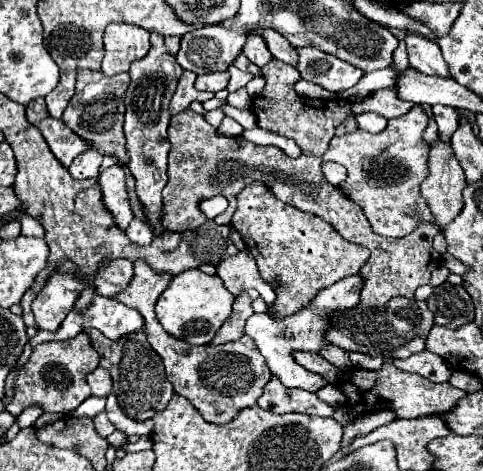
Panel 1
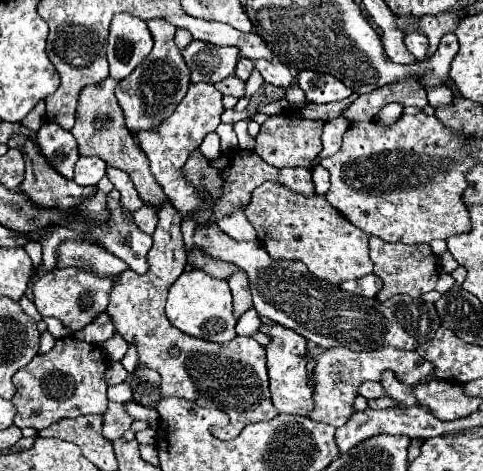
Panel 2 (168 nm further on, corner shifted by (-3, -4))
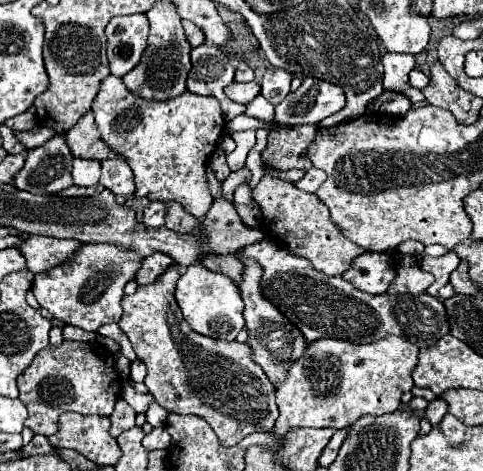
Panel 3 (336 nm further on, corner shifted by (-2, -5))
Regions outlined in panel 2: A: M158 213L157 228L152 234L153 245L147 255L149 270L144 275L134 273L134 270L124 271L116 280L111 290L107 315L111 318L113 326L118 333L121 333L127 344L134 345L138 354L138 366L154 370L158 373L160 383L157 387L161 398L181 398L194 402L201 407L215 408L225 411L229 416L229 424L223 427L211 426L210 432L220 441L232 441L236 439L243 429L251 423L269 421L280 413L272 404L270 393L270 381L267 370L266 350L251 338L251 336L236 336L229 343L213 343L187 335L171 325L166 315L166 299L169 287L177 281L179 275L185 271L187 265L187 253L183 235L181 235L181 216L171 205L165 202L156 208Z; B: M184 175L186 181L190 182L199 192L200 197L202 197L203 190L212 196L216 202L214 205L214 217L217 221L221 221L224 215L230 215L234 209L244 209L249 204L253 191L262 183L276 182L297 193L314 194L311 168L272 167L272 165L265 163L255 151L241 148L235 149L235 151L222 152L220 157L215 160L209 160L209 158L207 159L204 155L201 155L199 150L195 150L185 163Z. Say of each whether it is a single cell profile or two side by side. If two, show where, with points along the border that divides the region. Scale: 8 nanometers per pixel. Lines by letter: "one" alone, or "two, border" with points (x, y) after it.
A: one
B: one

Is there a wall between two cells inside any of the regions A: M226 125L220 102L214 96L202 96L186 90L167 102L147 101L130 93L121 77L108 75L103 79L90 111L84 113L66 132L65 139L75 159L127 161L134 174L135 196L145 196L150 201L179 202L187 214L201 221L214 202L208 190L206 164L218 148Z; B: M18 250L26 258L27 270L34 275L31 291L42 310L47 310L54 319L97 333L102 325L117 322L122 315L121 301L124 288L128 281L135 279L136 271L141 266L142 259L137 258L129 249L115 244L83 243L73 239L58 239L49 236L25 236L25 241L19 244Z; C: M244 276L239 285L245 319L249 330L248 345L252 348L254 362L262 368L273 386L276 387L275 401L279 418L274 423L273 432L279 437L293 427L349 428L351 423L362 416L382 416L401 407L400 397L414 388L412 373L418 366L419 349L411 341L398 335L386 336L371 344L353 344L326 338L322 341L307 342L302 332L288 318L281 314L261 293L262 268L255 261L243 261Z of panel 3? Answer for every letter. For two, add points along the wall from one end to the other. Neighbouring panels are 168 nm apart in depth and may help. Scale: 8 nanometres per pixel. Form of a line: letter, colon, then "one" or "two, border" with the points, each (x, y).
A: two, border (91, 108), (99, 135), (125, 160)
B: two, border (83, 243), (66, 261), (35, 274)
C: two, border (307, 342), (301, 355), (287, 370), (284, 380), (276, 387)

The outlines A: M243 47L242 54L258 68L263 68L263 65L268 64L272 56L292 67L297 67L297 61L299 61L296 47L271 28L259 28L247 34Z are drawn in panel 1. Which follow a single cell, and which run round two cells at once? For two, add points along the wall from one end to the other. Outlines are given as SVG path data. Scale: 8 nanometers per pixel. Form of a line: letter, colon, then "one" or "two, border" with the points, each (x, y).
A: two, border (253, 31), (260, 35), (273, 55)

